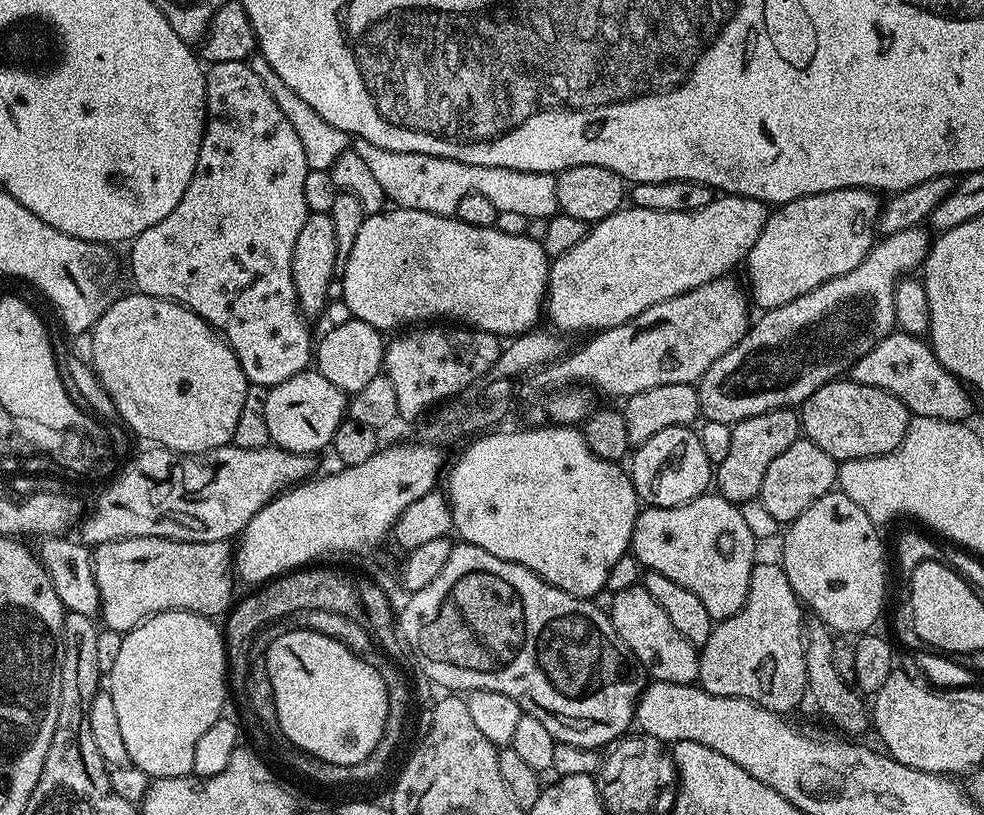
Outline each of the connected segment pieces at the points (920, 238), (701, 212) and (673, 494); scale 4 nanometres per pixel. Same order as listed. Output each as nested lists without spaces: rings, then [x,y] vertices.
[[[923,227],[898,230],[898,234],[890,234],[877,239],[865,260],[858,266],[854,266],[854,270],[850,270],[850,274],[842,274],[838,278],[830,278],[830,282],[822,282],[822,286],[810,290],[810,294],[802,294],[802,298],[794,298],[794,302],[786,302],[786,306],[767,309],[763,314],[760,314],[757,320],[755,317],[754,323],[749,327],[747,334],[730,350],[726,350],[726,354],[722,354],[722,358],[718,358],[718,362],[714,362],[714,366],[710,366],[710,370],[706,370],[706,374],[700,377],[698,391],[700,393],[700,411],[703,419],[713,420],[714,422],[726,422],[733,425],[742,422],[746,418],[754,418],[754,414],[766,414],[770,410],[778,410],[779,408],[795,409],[803,404],[806,398],[810,398],[810,394],[814,394],[814,390],[818,390],[824,384],[829,384],[831,380],[843,377],[851,369],[852,364],[858,358],[862,358],[862,354],[870,354],[870,350],[874,350],[874,346],[878,346],[878,342],[882,342],[882,338],[886,338],[896,328],[894,290],[897,282],[905,279],[909,274],[915,273],[912,271],[915,268],[917,271],[923,265],[924,259],[928,257],[930,236],[927,236],[924,231]]]
[[[727,194],[717,195],[706,206],[689,212],[621,207],[619,212],[591,225],[586,238],[582,238],[582,242],[578,242],[574,250],[566,250],[566,254],[551,261],[546,297],[546,316],[552,319],[551,327],[560,334],[595,334],[603,329],[631,322],[638,314],[650,310],[650,306],[666,302],[666,298],[674,298],[706,282],[729,275],[733,271],[731,268],[739,260],[741,263],[754,242],[758,242],[758,234],[762,234],[769,215],[769,205],[763,204],[761,200]]]
[[[674,426],[658,430],[654,438],[639,445],[635,452],[631,457],[633,460],[630,475],[637,497],[645,505],[654,508],[682,506],[694,498],[705,495],[713,483],[714,466],[706,458],[706,450],[702,450],[700,437],[691,427]]]

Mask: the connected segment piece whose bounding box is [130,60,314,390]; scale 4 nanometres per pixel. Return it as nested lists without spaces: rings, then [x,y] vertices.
[[[218,62],[207,69],[204,82],[208,91],[208,123],[204,126],[204,137],[198,154],[198,162],[194,166],[194,178],[190,178],[190,186],[186,186],[186,194],[182,194],[182,202],[162,218],[154,226],[142,230],[136,239],[131,241],[132,248],[132,280],[135,291],[162,298],[163,300],[174,300],[177,304],[185,304],[194,314],[198,314],[208,321],[234,350],[242,370],[246,374],[249,385],[260,387],[260,390],[267,390],[286,382],[297,376],[299,372],[309,371],[314,360],[314,336],[308,329],[305,313],[301,312],[300,304],[296,300],[296,287],[292,277],[292,259],[294,258],[294,242],[298,242],[298,234],[302,226],[306,226],[306,218],[310,215],[306,194],[306,178],[309,169],[306,162],[306,154],[303,153],[301,139],[297,131],[290,124],[290,119],[282,114],[278,104],[271,97],[270,91],[254,74],[254,70],[248,62]]]

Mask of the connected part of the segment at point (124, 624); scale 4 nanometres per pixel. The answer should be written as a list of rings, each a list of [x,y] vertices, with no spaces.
[[[157,536],[115,540],[95,547],[92,565],[100,595],[99,619],[104,628],[121,634],[137,628],[157,612],[179,610],[217,618],[234,604],[234,548],[226,540],[205,544]]]

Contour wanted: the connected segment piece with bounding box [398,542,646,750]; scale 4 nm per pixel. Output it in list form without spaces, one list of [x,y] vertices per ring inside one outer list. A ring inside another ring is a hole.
[[[463,542],[453,543],[450,558],[446,566],[442,566],[438,578],[434,578],[434,582],[430,582],[422,590],[411,593],[407,599],[404,609],[401,612],[399,609],[398,612],[398,631],[405,645],[410,649],[419,671],[423,675],[425,672],[438,687],[444,688],[440,690],[447,690],[452,694],[467,694],[474,690],[490,690],[498,694],[506,694],[506,698],[514,698],[514,702],[518,702],[521,713],[538,718],[538,722],[542,722],[542,726],[550,730],[550,734],[557,742],[579,748],[603,749],[613,740],[620,739],[633,727],[636,703],[646,687],[646,673],[641,668],[640,661],[620,640],[609,613],[605,609],[603,612],[591,599],[566,594],[564,590],[558,590],[547,584],[538,574],[526,570],[526,566],[518,566],[514,562],[494,558],[494,554],[486,554],[486,550]]]

